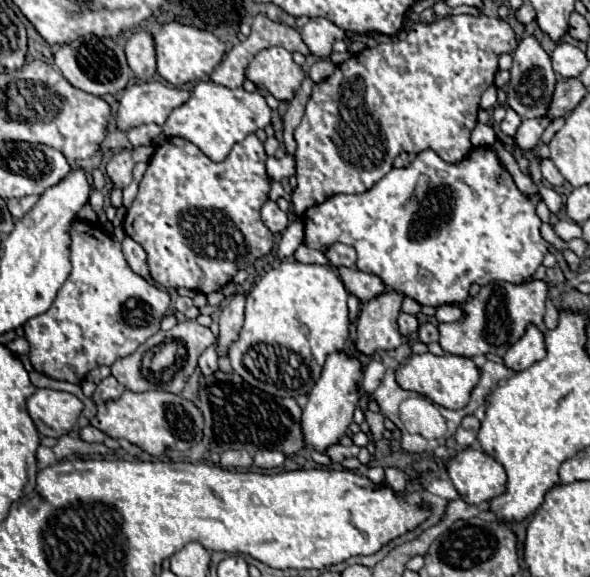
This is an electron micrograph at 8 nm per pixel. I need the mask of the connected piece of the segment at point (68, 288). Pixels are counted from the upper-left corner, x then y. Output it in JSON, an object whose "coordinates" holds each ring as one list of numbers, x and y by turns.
{"coordinates":[[76,222,70,228,70,262,72,272,58,290,58,296,48,312,30,318,24,324,24,336,30,344,30,362,32,366,54,378,66,380,72,384,80,384,84,376,98,366,112,366,118,358,130,356,138,346,142,346,150,336,160,330,160,322,170,306,170,296,146,282,140,274,132,272,128,262,124,260,122,246,118,240,106,236,98,226,90,222]]}

